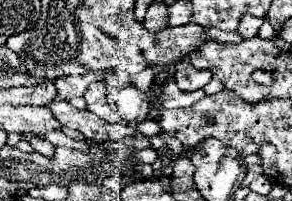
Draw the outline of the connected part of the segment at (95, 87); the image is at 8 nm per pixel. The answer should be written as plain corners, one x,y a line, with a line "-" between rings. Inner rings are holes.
96,81
88,87
88,91
84,93
84,99
86,99
86,109
88,111
94,111
98,117
102,119
108,119
108,121
120,121
122,117
118,113
114,113
108,103
106,103
106,89
104,89
104,83
102,81

